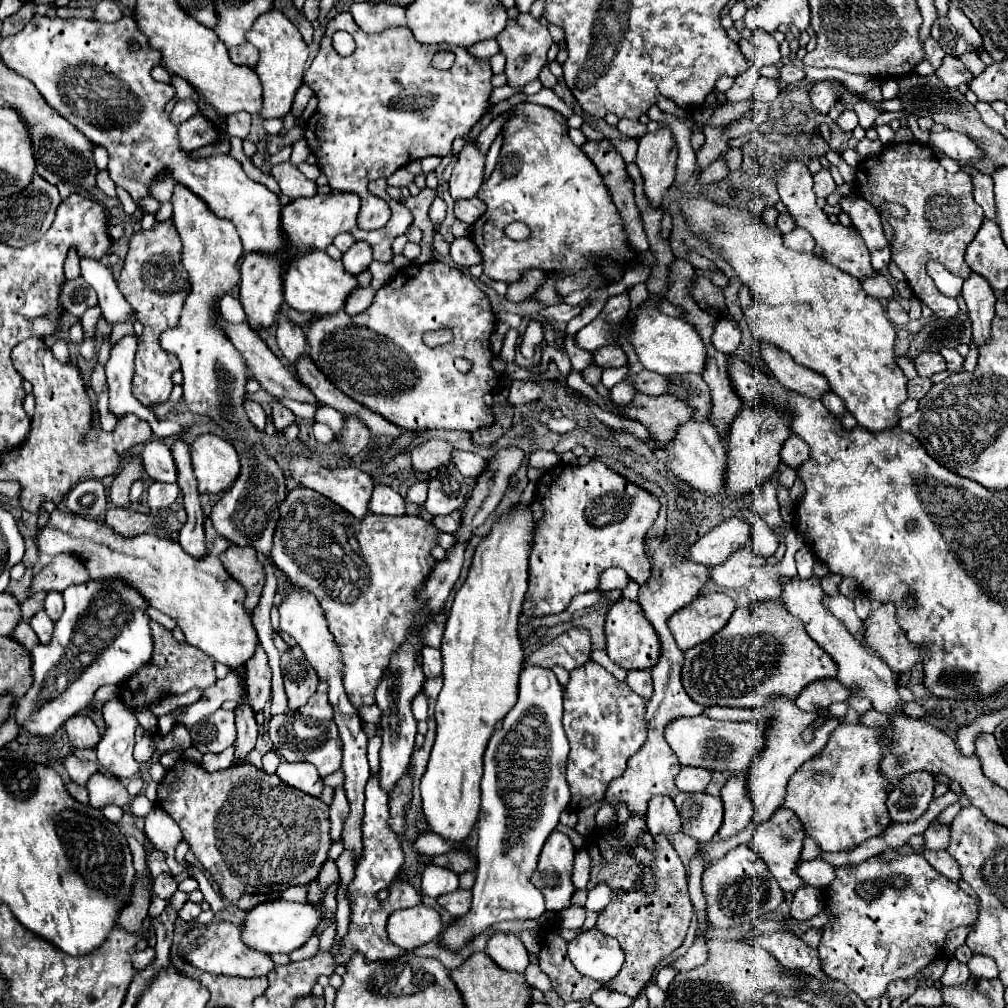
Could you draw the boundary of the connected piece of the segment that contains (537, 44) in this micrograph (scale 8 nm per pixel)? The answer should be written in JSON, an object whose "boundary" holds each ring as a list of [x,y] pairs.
{"boundary":[[[520,14],[514,20],[508,20],[506,28],[496,36],[500,44],[500,52],[506,56],[506,76],[510,86],[524,86],[530,80],[536,80],[540,70],[546,66],[546,52],[552,46],[552,36],[546,26],[542,26],[538,20],[534,20],[530,14]]]}

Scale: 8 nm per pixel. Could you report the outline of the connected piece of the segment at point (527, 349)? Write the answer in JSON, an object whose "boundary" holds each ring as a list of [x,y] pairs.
{"boundary":[[[530,320],[528,328],[524,332],[524,342],[522,342],[522,352],[526,358],[534,356],[534,346],[542,340],[542,324],[540,320]]]}

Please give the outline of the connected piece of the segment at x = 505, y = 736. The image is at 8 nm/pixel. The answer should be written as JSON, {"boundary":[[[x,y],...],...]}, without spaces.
{"boundary":[[[528,666],[520,672],[518,702],[502,720],[502,728],[496,730],[484,752],[484,774],[482,774],[482,802],[476,822],[478,844],[476,844],[476,882],[472,888],[472,908],[466,916],[458,918],[442,934],[444,946],[456,950],[468,944],[476,934],[486,930],[494,922],[502,920],[538,920],[546,908],[544,898],[530,884],[530,874],[536,868],[538,852],[546,842],[546,836],[556,828],[562,810],[570,802],[570,790],[566,784],[566,758],[568,740],[562,728],[562,686],[552,670]]]}

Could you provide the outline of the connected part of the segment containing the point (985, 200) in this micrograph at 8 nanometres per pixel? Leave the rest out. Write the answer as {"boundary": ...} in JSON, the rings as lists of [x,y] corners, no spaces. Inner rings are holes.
{"boundary":[[[974,172],[970,176],[972,176],[972,182],[974,182],[974,200],[984,208],[986,218],[996,222],[996,216],[994,216],[994,192],[992,192],[990,176],[986,176],[982,172]]]}

